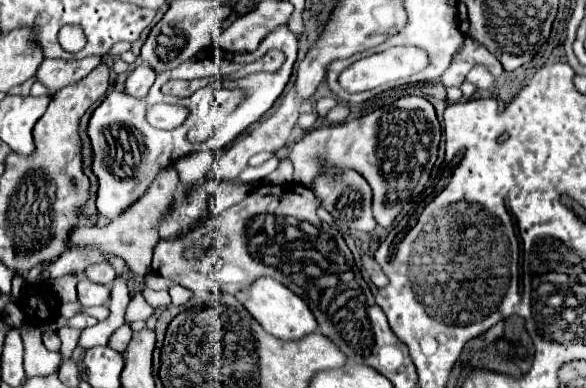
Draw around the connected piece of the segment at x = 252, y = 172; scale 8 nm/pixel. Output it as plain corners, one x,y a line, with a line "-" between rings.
272,157
270,161
266,161
266,163
260,165
260,167
246,167
246,169
242,171
242,175
238,175
236,181
238,181
240,185
246,185
246,183
252,183
252,181
266,179
276,167
278,167
278,159

